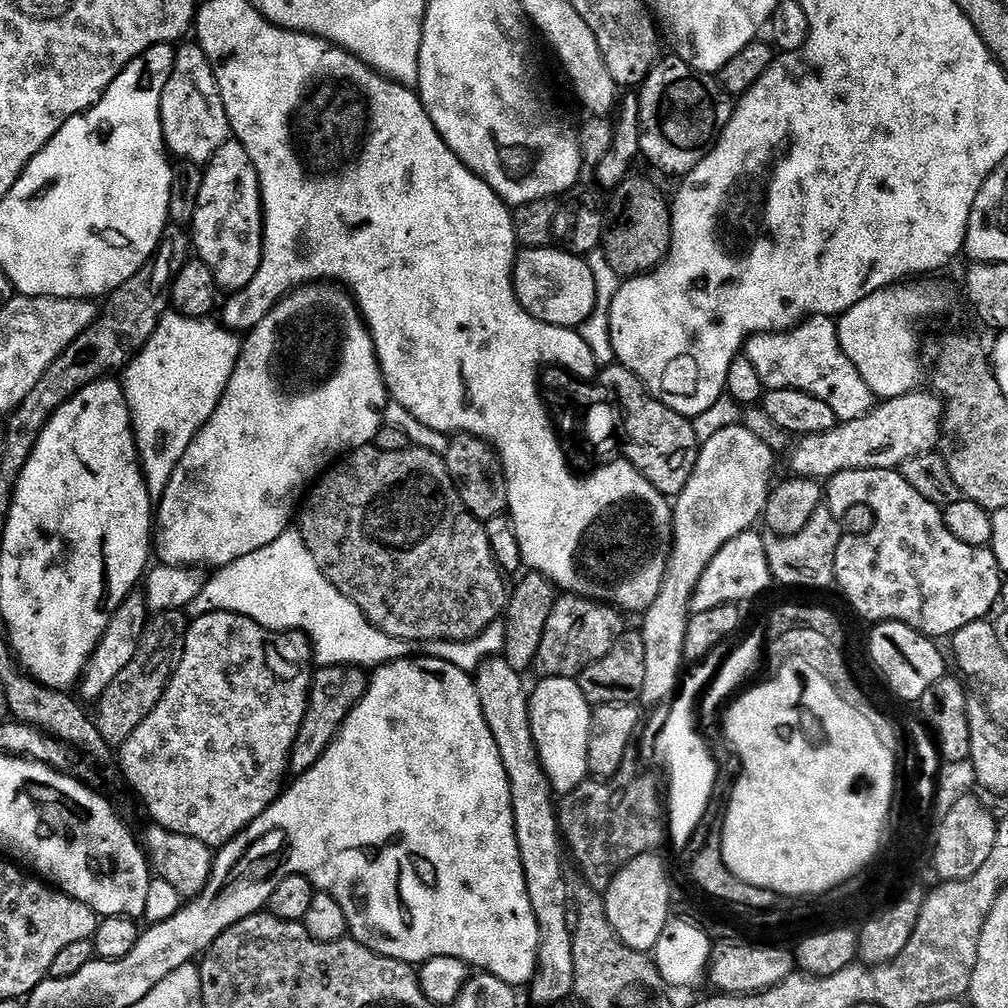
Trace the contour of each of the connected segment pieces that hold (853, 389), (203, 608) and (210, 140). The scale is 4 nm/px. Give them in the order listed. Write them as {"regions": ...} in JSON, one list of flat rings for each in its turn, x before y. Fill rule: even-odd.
{"regions":[[[809,315,803,322,797,323,787,330,758,332,750,335,746,341,746,355,750,362,754,362,754,370,758,370,758,378,762,378,765,389,793,388,799,392,809,392,814,398,826,402,826,406,830,406,830,410,834,410,837,421,843,422,860,418,862,414,869,412,874,407,874,397,870,386,866,386,866,382,862,382,862,374,858,374,858,370,854,370,854,362,850,362,850,358,846,358,840,345,836,326,837,321,831,316]],[[298,530,283,532,270,546,262,546,262,550,254,550,254,554,213,571,186,612,192,618,211,612,233,612,272,632,303,632,311,643,315,663,320,666,343,664,375,670,381,664,407,660,413,655,413,641,382,634,350,598,333,586,318,562,314,562,314,554,310,554]],[[199,42,188,43,176,48,174,70,170,82,166,82,166,90,162,90,162,134,165,148,177,161,207,166,224,143,233,139,232,127,212,64]]]}

